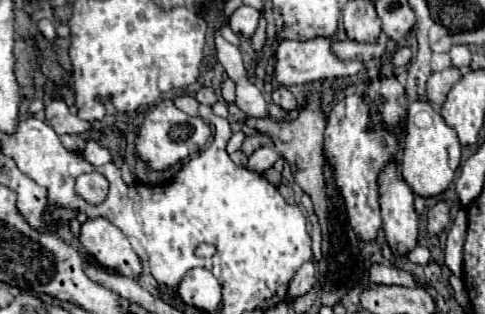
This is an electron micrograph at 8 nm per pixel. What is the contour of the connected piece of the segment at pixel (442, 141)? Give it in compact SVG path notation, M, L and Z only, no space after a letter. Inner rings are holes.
M428 101L410 103L400 173L402 179L410 185L412 193L420 197L436 197L444 193L452 183L458 165L460 165L460 141L454 129L444 123L442 115L434 111Z

